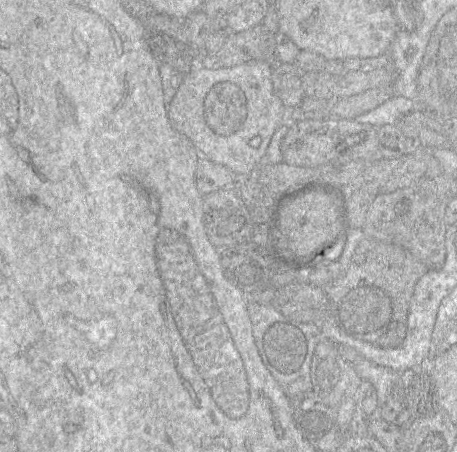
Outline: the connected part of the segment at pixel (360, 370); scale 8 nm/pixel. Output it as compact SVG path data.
M359 357L353 365L361 380L370 382L377 394L378 408L384 406L388 393L398 380L399 373Z

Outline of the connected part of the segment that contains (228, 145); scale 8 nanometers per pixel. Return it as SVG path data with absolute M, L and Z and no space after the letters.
M249 61L228 68L218 65L195 66L184 76L168 106L170 125L192 142L201 157L223 165L234 175L254 172L265 161L272 135L281 125L287 123L288 109L273 91L271 77L274 66L264 61Z

